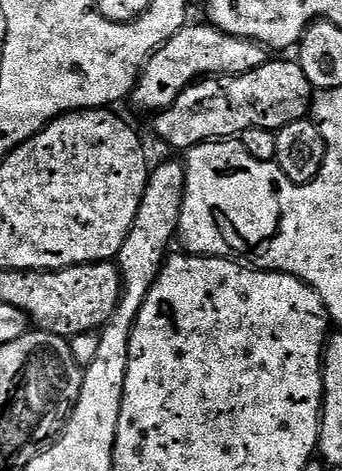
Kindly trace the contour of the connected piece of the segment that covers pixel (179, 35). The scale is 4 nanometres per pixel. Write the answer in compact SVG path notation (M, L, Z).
M187 23L150 56L134 85L132 102L136 108L143 109L149 115L157 115L172 107L172 103L176 103L176 99L180 99L183 91L195 81L219 75L247 73L259 69L267 60L268 50L265 45L257 45L255 41L243 37L233 37L209 23Z

